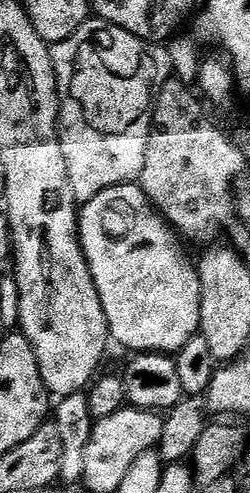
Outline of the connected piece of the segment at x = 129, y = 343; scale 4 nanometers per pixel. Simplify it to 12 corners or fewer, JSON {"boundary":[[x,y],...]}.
{"boundary":[[141,184],[81,206],[109,336],[174,355],[198,266]]}

